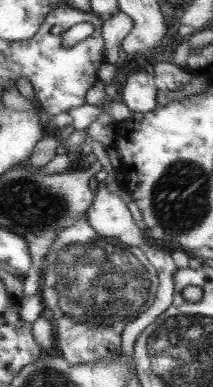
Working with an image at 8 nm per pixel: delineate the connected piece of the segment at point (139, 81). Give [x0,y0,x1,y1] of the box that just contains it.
[119,71,156,113]

